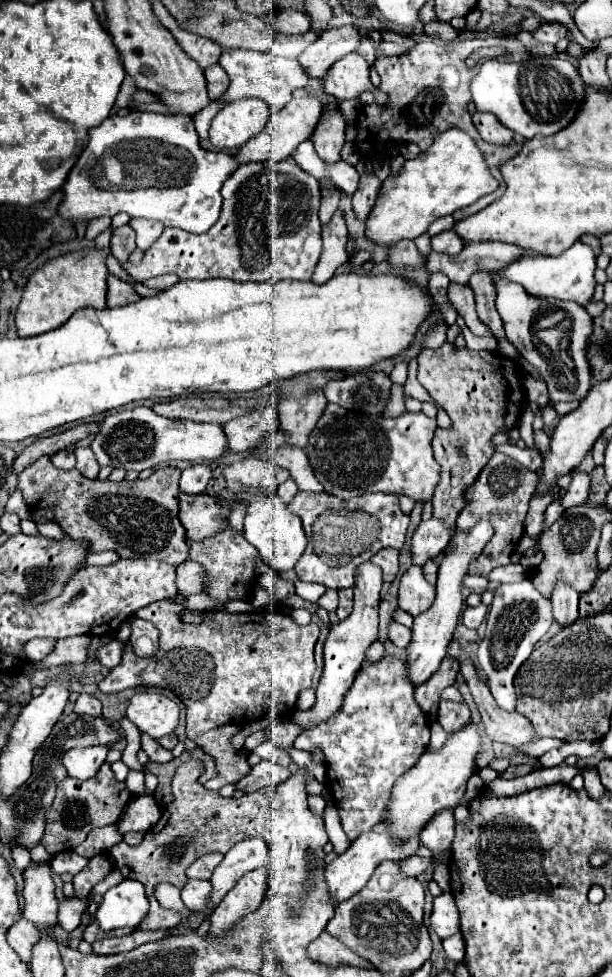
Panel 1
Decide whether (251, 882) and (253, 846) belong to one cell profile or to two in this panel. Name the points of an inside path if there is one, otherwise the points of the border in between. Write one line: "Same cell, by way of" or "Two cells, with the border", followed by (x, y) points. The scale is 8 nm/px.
Two cells, with the border (212, 908), (216, 908), (223, 901), (226, 893), (236, 885), (242, 875), (266, 866)

